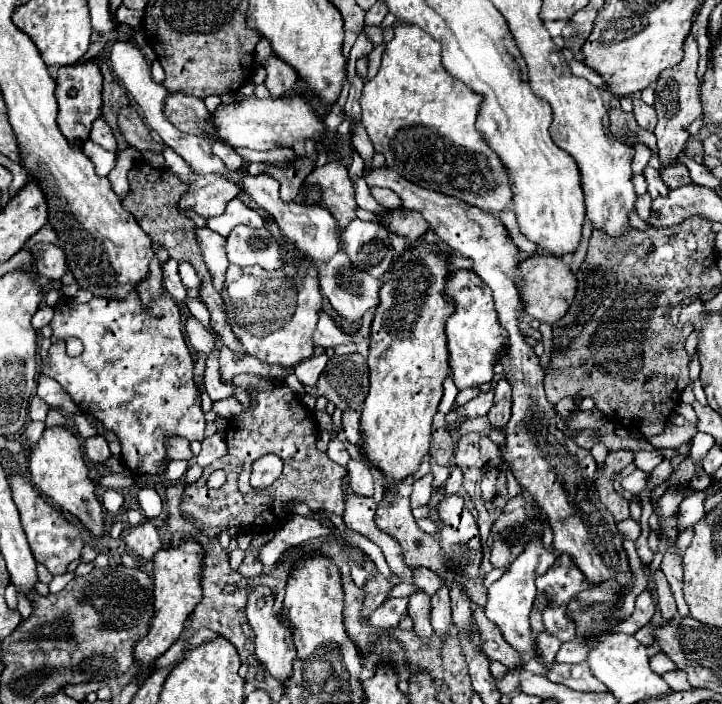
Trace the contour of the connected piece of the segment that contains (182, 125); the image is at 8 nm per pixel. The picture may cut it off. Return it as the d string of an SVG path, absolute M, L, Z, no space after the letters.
M172 93L166 97L164 115L182 133L204 135L210 141L214 141L214 135L212 135L214 123L210 123L210 113L202 99L188 97L182 93Z

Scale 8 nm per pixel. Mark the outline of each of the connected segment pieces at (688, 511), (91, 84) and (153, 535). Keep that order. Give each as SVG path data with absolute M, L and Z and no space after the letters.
M696 493L692 497L686 497L678 507L678 533L692 527L696 521L704 517L704 493Z
M86 61L84 65L72 65L72 67L60 67L58 71L58 105L60 105L60 115L58 115L58 125L62 129L62 133L66 135L66 139L70 139L70 143L76 141L84 141L90 135L92 123L94 119L102 117L102 75L98 65L94 65L92 61Z
M142 521L138 527L130 529L124 535L124 543L140 561L152 561L154 555L162 549L160 535L156 527L150 525L150 521Z

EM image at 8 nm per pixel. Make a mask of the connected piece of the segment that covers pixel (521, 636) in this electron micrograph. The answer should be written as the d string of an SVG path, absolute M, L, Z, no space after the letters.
M530 541L524 549L524 553L510 565L510 571L504 573L496 583L490 585L488 589L488 599L484 605L486 617L498 625L502 631L504 639L518 651L518 653L528 653L536 657L534 651L534 641L530 637L530 611L532 611L532 601L536 597L536 577L546 573L546 569L554 563L554 555L548 553L542 547L542 541Z

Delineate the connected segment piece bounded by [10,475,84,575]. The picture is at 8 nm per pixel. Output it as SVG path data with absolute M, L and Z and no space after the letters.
M20 475L10 477L10 487L12 487L12 499L20 511L22 529L28 537L34 559L38 563L44 563L52 575L66 573L66 565L76 561L84 547L80 529L72 523L66 523L64 515L56 515L56 509L32 487L32 483L24 481Z

